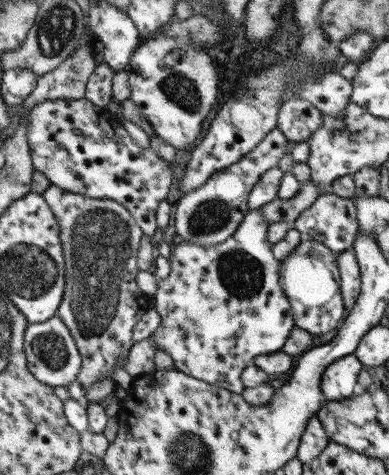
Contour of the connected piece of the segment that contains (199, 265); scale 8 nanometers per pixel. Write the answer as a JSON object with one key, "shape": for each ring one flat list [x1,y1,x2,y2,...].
{"shape":[[251,209,234,235,219,245,207,247,175,241,169,257,170,274,159,280,154,295,161,322,151,336,160,349,175,360,177,370,211,385,223,386,231,393,243,393,245,388,240,373,244,367,254,357,279,352,294,326,289,302,279,282,280,262,272,257,267,229,263,213]]}

